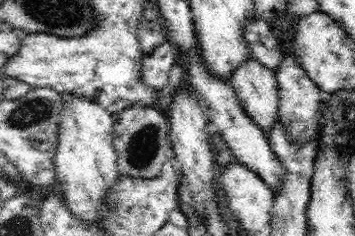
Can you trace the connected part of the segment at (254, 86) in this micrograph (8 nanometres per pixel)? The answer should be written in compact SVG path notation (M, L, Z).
M249 58L232 73L230 84L245 114L265 132L278 120L279 88L276 71Z

